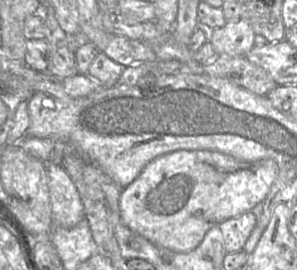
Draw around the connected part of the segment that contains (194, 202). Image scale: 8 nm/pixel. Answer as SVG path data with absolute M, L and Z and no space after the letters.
M178 150L150 161L138 177L122 189L119 200L121 221L134 233L150 242L185 253L194 250L213 226L251 211L267 196L278 174L278 166L271 159L256 162L240 161L232 156L208 150Z

